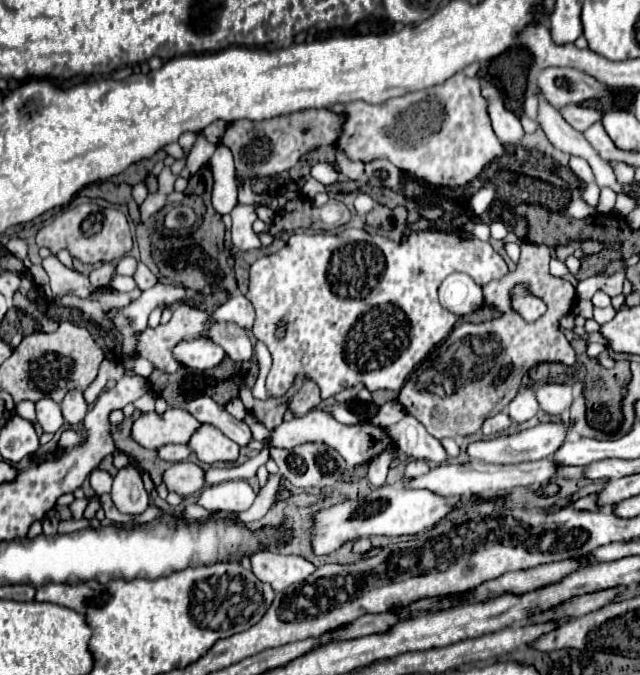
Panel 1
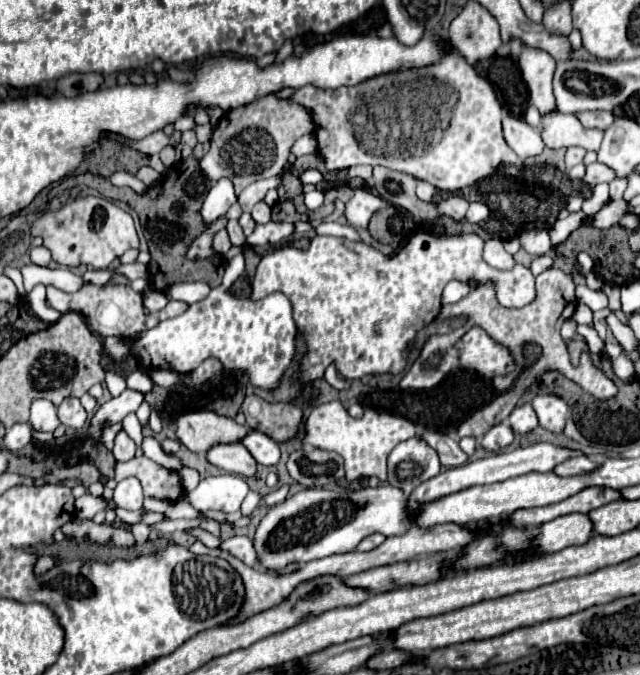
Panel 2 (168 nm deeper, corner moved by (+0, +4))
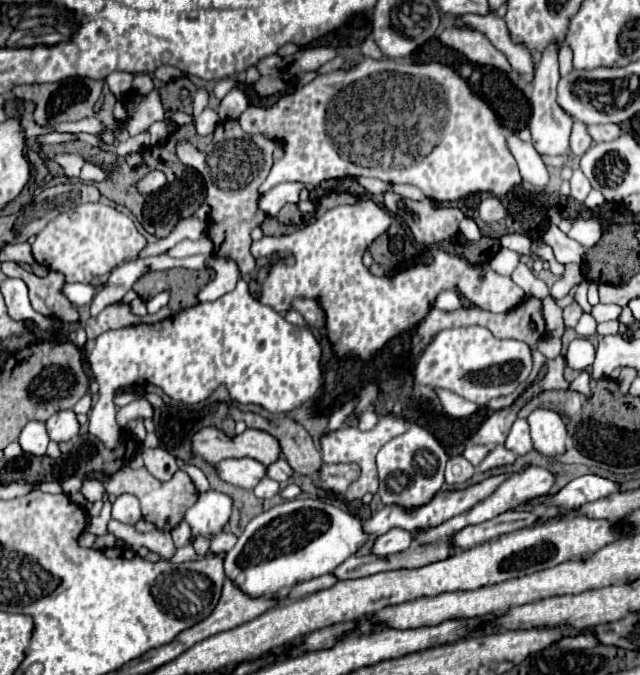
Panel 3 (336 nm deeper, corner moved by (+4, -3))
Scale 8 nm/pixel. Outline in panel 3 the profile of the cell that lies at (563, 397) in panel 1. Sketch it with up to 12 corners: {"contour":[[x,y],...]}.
{"contour":[[554,410],[528,416],[534,448],[544,456],[566,450],[566,426]]}

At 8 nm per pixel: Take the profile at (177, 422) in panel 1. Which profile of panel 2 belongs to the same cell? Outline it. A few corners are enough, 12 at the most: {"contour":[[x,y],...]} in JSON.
{"contour":[[212,411],[176,421],[178,439],[194,453],[240,443],[250,427]]}

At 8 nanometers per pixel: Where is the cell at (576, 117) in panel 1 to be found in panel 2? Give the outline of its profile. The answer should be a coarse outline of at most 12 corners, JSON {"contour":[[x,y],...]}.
{"contour":[[586,111],[578,119],[584,127],[606,131],[614,123],[610,111]]}

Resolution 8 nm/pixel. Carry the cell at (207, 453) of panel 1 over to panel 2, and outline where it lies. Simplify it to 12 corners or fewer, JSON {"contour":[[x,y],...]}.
{"contour":[[242,443],[214,445],[208,461],[234,475],[256,475]]}

